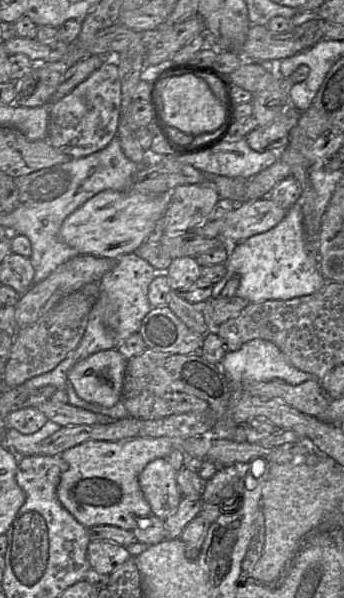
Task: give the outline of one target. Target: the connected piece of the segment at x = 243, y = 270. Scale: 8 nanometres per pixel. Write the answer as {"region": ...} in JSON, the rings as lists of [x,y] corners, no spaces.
{"region":[[[298,202],[272,229],[232,245],[224,265],[227,272],[216,283],[212,293],[213,298],[220,296],[233,276],[238,276],[240,279],[236,296],[247,300],[249,304],[308,296],[319,292],[328,283],[319,269],[317,248],[313,248],[305,236],[302,209]]]}

